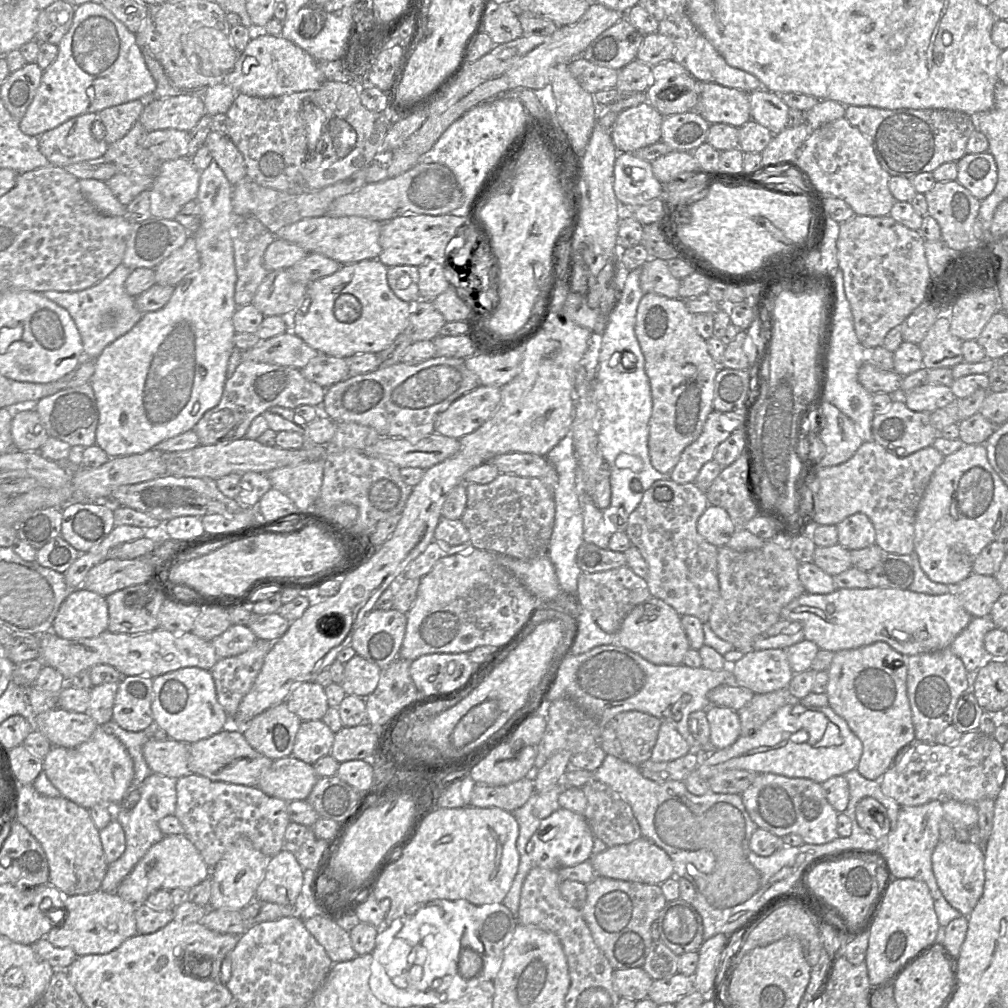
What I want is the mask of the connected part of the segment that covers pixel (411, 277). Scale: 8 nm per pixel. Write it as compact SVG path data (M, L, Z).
M399 265L387 268L387 282L398 298L409 303L421 299L418 287L419 267Z

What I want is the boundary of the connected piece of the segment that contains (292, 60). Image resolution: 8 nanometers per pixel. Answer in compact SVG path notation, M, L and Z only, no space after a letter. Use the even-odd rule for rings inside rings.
M255 30L253 38L243 52L239 53L235 66L224 81L237 94L270 98L305 90L318 89L325 82L319 64L306 51L293 42Z

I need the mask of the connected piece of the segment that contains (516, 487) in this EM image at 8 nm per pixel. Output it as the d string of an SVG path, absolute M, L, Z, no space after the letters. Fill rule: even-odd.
M500 474L489 484L465 484L467 505L461 521L469 531L473 548L502 554L517 559L533 559L547 555L555 519L555 502L552 491L539 478L526 478Z

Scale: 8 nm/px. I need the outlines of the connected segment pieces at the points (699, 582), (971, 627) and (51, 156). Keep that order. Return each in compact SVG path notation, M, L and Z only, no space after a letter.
M658 480L645 491L638 507L629 515L626 534L648 564L647 584L651 596L663 600L680 615L692 615L702 623L709 619L714 602L719 597L717 570L718 547L710 544L697 531L697 522L708 507L706 493L694 482L677 484L669 480Z
M990 616L973 617L950 645L951 651L961 659L970 675L988 659L984 637L994 628L996 626Z
M98 112L82 114L41 134L39 150L49 164L63 168L102 157L109 145L92 136L91 123L96 119Z

